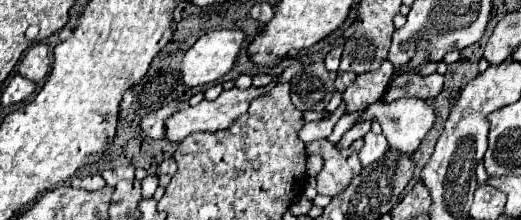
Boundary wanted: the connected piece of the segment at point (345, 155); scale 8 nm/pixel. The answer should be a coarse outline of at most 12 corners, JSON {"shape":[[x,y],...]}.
{"shape":[[362,138],[344,150],[330,140],[306,144],[324,160],[319,194],[334,197],[362,170]]}

